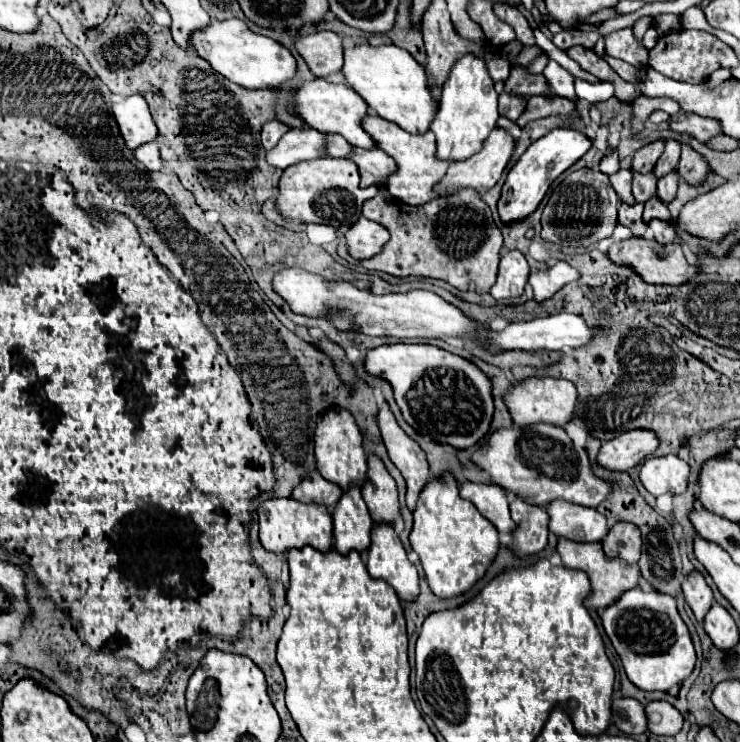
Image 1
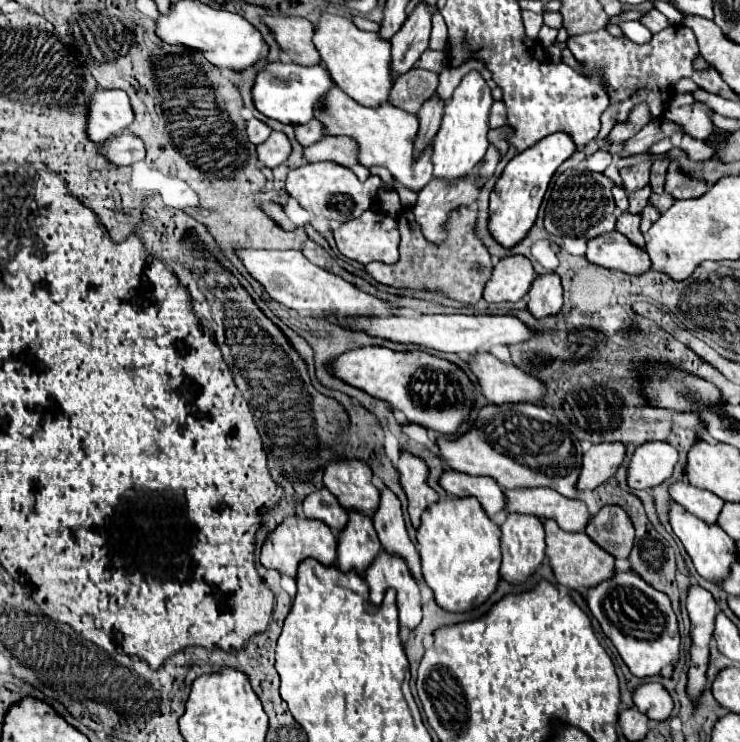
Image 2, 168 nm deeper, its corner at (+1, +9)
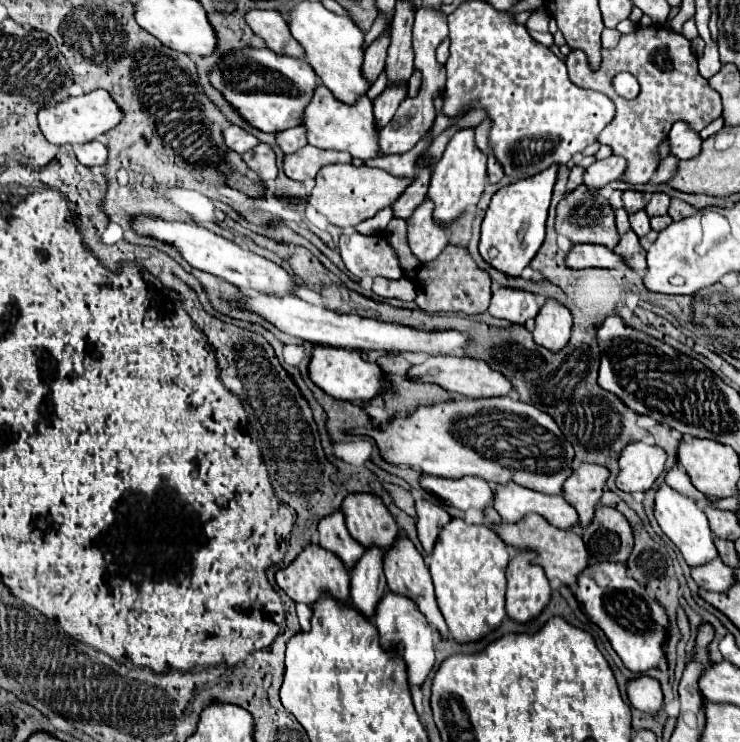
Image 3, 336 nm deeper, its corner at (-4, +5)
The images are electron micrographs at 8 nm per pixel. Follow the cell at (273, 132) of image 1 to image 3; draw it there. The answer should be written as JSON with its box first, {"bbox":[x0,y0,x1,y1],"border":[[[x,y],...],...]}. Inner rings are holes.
{"bbox":[225,126,259,154],"border":[[[229,126],[229,128],[225,128],[225,142],[227,142],[227,146],[231,146],[233,150],[237,150],[237,152],[243,154],[243,152],[251,150],[253,146],[257,146],[259,144],[259,138],[255,138],[245,128]]]}

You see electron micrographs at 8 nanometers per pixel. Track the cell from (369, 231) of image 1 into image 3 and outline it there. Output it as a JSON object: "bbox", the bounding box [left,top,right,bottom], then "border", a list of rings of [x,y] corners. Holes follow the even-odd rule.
{"bbox":[339,230,403,278],"border":[[[357,230],[347,232],[339,240],[341,258],[351,274],[357,278],[401,278],[403,270],[399,264],[399,256],[389,244],[385,234],[365,236]]]}

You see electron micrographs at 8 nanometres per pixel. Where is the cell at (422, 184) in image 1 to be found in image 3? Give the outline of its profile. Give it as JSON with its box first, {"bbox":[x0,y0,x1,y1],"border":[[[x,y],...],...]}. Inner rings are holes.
{"bbox":[303,86,383,160],"border":[[[317,86],[315,94],[309,102],[309,108],[305,108],[303,124],[307,128],[307,138],[309,138],[311,146],[343,150],[359,160],[383,156],[381,148],[379,148],[379,128],[373,118],[373,102],[367,96],[359,98],[355,104],[349,106],[349,104],[337,100],[325,86]]]}

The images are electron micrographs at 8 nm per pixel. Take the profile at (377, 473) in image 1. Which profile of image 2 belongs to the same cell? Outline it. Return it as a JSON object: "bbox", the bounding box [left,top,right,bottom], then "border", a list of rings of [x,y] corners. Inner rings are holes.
{"bbox":[374,488,422,582],"border":[[[382,488],[380,492],[380,510],[376,512],[376,518],[374,518],[374,530],[382,542],[382,548],[392,556],[402,558],[410,574],[422,582],[420,556],[416,546],[406,534],[400,500],[388,488]]]}

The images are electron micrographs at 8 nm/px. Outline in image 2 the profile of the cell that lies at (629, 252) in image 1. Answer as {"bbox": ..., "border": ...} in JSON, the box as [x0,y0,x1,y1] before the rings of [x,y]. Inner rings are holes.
{"bbox":[584,230,648,274],"border":[[[616,230],[588,240],[584,256],[596,266],[628,274],[642,274],[648,270],[648,256],[644,250],[632,246],[628,238],[620,236]]]}

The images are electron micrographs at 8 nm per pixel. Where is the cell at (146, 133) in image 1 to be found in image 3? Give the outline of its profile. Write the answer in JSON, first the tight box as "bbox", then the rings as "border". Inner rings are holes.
{"bbox":[39,90,123,146],"border":[[[95,90],[89,94],[81,94],[65,102],[59,102],[55,106],[43,108],[39,114],[39,126],[51,144],[73,146],[73,144],[89,144],[97,140],[101,134],[115,128],[121,122],[121,118],[123,118],[123,112],[117,106],[117,102],[113,102],[111,94],[105,90]]]}

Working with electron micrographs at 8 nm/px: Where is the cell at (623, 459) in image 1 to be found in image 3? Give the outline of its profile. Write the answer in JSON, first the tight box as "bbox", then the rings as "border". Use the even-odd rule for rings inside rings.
{"bbox":[563,462,609,528],"border":[[[585,462],[569,476],[569,482],[565,482],[563,496],[571,506],[575,506],[581,528],[593,520],[595,504],[603,494],[603,486],[607,478],[609,478],[609,470],[605,470],[605,466]]]}

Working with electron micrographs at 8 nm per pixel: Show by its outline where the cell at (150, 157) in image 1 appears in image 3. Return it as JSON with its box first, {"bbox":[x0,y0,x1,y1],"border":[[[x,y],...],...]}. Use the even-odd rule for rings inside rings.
{"bbox":[75,140,109,166],"border":[[[95,140],[95,142],[89,142],[89,144],[81,146],[81,148],[77,146],[75,154],[77,154],[79,162],[85,164],[85,166],[101,166],[101,164],[105,164],[105,158],[107,158],[109,152],[105,150],[103,142]]]}

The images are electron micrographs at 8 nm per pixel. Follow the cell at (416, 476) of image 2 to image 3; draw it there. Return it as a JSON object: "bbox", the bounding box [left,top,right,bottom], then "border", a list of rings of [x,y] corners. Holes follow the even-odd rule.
{"bbox":[415,498,451,552],"border":[[[423,498],[415,502],[415,508],[417,508],[417,534],[419,534],[419,540],[421,540],[423,548],[427,552],[431,552],[439,530],[451,520],[451,516],[441,506],[431,504]]]}

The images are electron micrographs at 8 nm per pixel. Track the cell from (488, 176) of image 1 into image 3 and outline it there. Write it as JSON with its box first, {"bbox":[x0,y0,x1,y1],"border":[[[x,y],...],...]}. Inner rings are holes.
{"bbox":[407,198,449,262],"border":[[[429,198],[417,206],[407,220],[409,246],[421,262],[431,262],[445,250],[449,244],[447,234],[449,226],[437,226],[437,222],[433,222],[433,202],[429,202]]]}

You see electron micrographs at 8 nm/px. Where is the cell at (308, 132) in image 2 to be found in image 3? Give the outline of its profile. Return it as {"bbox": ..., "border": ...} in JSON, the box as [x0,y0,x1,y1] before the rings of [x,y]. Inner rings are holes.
{"bbox":[277,126,307,154],"border":[[[295,126],[277,134],[277,144],[283,148],[285,154],[295,152],[297,148],[307,144],[307,130],[303,126]]]}

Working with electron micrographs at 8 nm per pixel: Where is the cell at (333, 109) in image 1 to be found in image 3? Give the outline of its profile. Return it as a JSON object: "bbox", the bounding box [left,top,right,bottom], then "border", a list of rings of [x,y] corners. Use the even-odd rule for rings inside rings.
{"bbox":[211,48,321,132],"border":[[[245,48],[225,56],[211,70],[211,82],[239,110],[239,114],[251,122],[251,126],[263,132],[283,132],[299,126],[313,90],[321,84],[307,62],[279,56],[267,48]]]}

